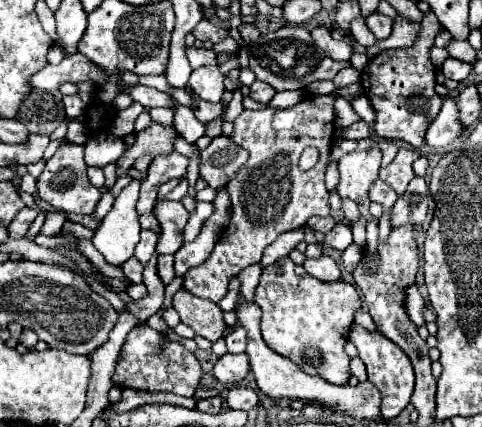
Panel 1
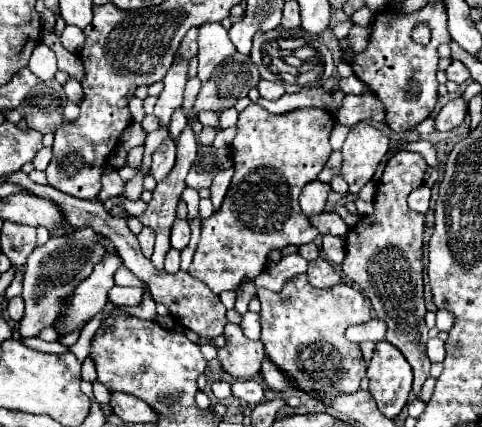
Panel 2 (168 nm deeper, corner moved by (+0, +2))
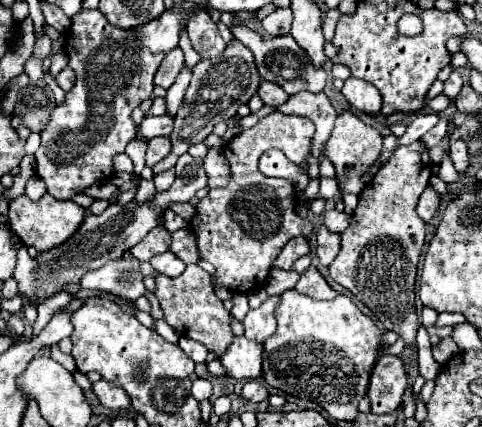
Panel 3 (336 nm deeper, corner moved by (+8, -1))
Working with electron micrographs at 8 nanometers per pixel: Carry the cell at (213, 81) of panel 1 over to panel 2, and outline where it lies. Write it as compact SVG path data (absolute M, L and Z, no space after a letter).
M220 22L202 24L198 28L198 78L204 82L212 76L212 68L236 52L228 38L228 30Z

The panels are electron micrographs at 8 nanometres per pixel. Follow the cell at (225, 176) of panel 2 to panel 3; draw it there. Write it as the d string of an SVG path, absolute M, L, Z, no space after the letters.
M212 147L208 151L208 155L204 157L204 169L208 175L208 187L216 189L216 187L226 187L228 179L230 179L230 171L228 171L228 163L224 159L222 149Z

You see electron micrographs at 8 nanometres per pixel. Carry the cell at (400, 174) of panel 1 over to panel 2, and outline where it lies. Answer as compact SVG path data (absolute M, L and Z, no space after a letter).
M402 150L394 154L384 168L376 186L374 212L362 216L346 234L346 256L342 272L358 284L370 298L376 316L388 324L386 342L394 344L414 370L414 394L430 374L430 360L426 356L428 326L424 324L426 306L422 292L422 246L424 246L424 214L408 208L408 194L424 184L428 164L418 152Z

